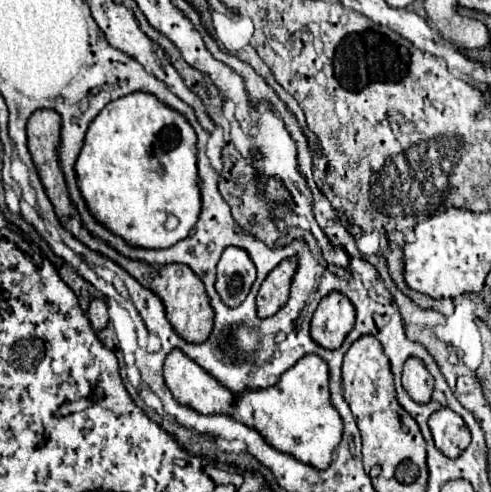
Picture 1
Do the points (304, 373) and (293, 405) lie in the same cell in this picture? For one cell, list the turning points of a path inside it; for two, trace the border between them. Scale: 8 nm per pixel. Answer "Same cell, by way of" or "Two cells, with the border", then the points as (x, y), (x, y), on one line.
Same cell, by way of (301, 390)

